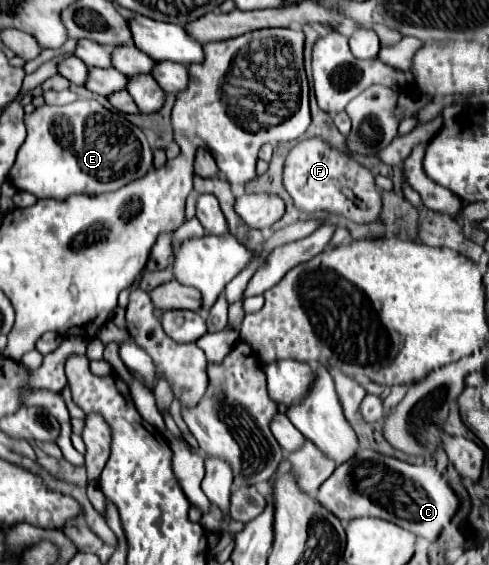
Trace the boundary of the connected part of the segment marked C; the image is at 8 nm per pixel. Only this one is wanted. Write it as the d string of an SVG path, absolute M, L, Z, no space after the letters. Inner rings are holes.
M360 449L356 457L336 467L320 487L316 501L342 523L358 517L378 517L426 539L436 539L460 507L458 495L434 467L416 467L370 449Z

